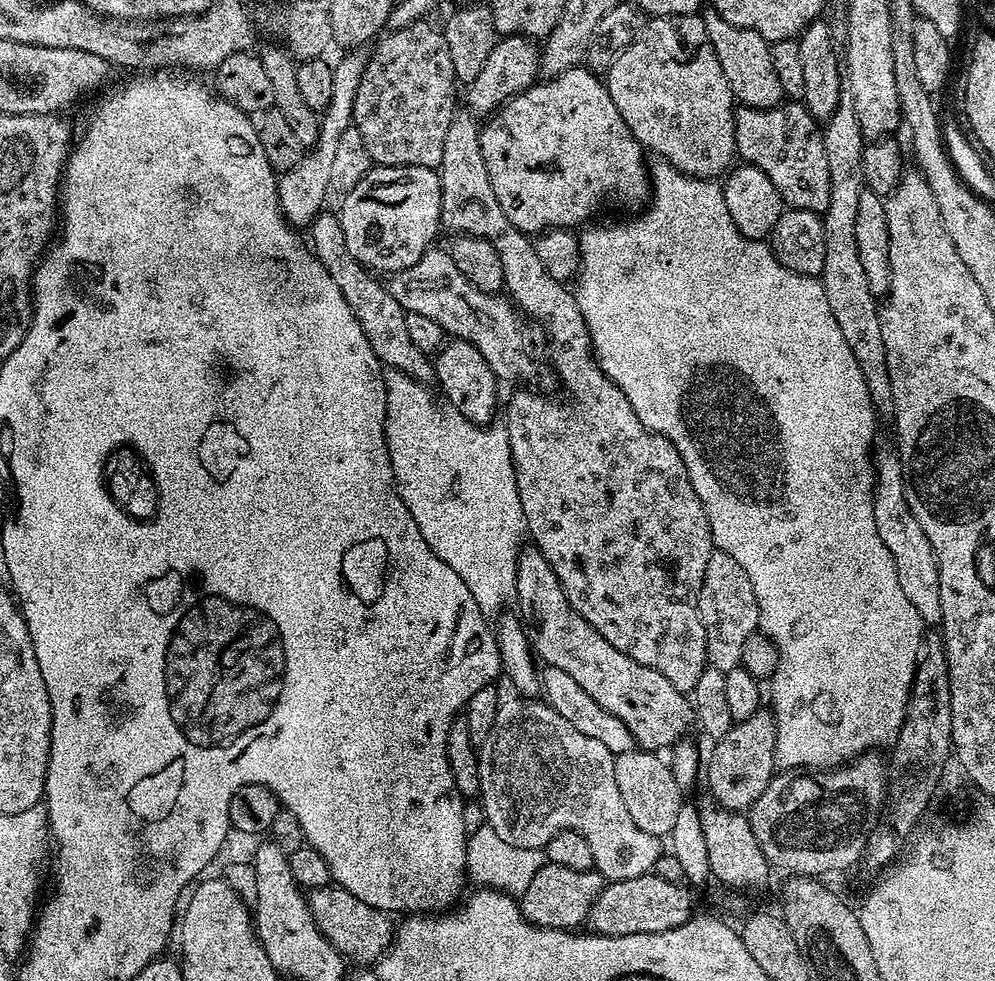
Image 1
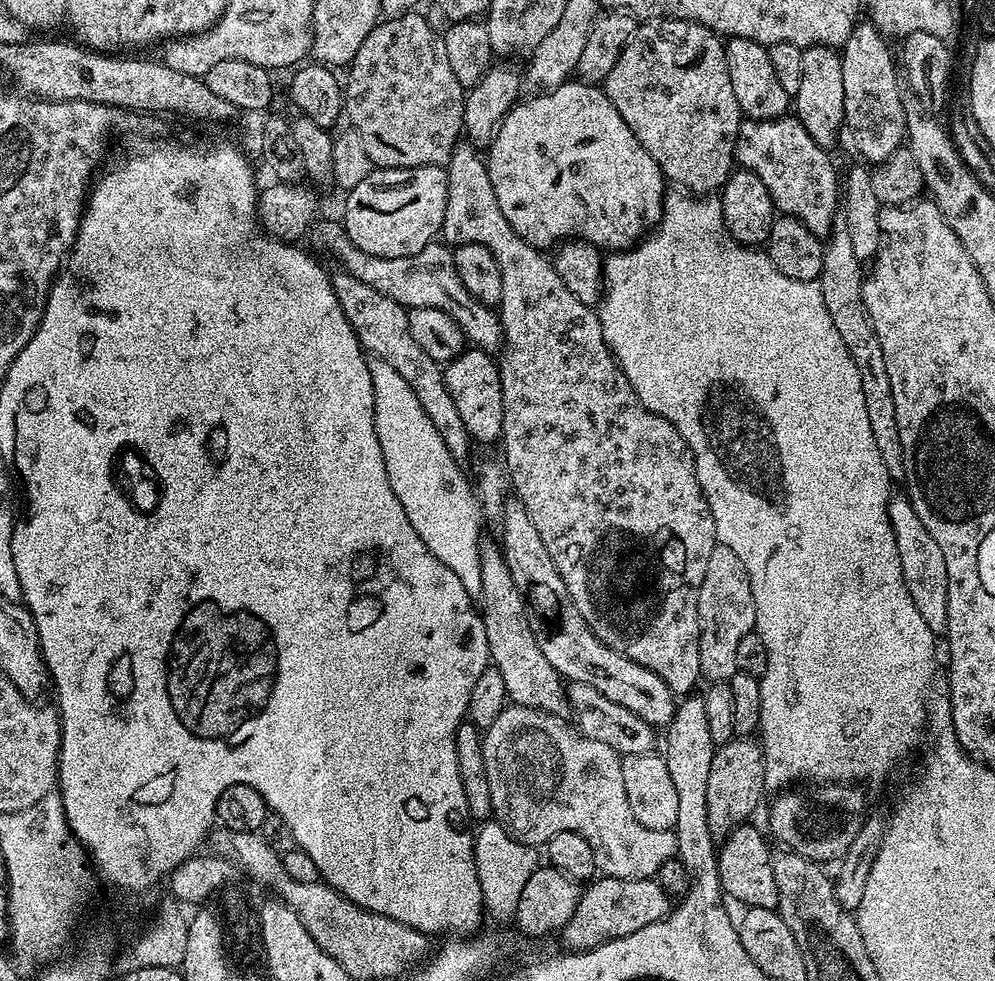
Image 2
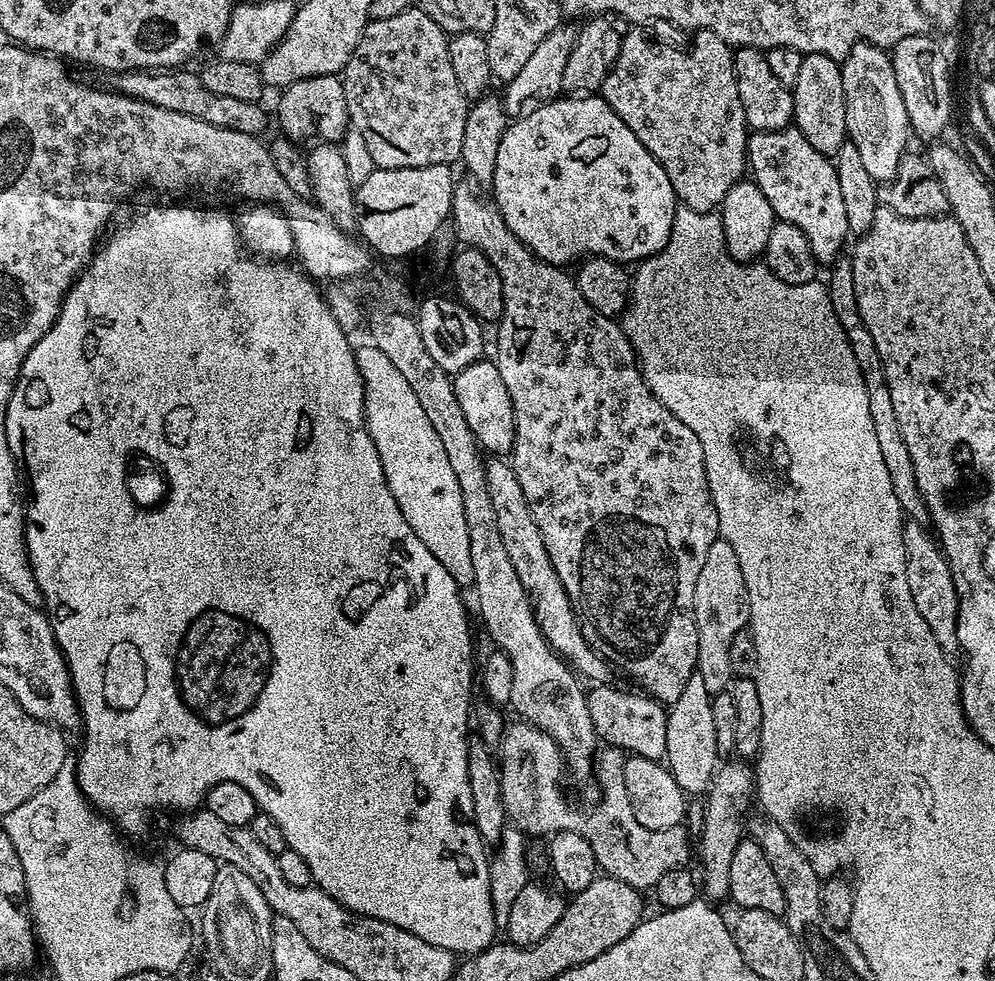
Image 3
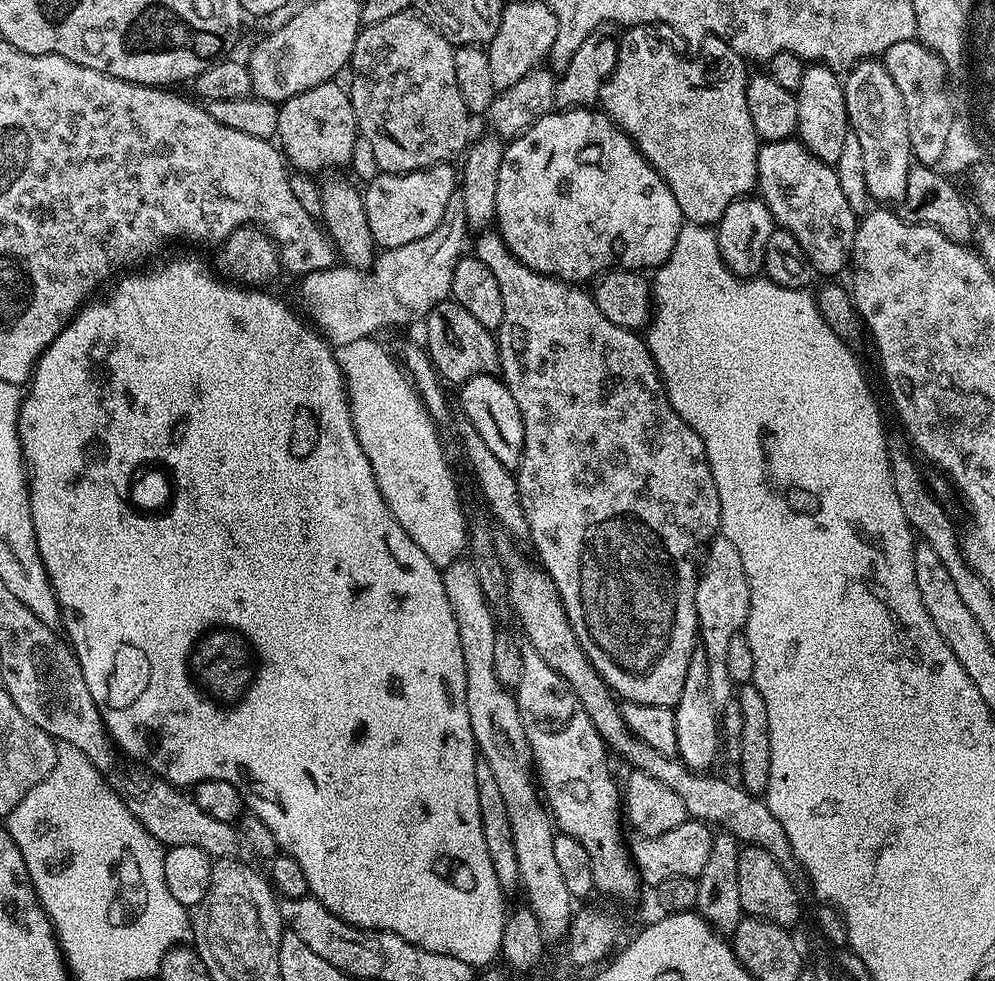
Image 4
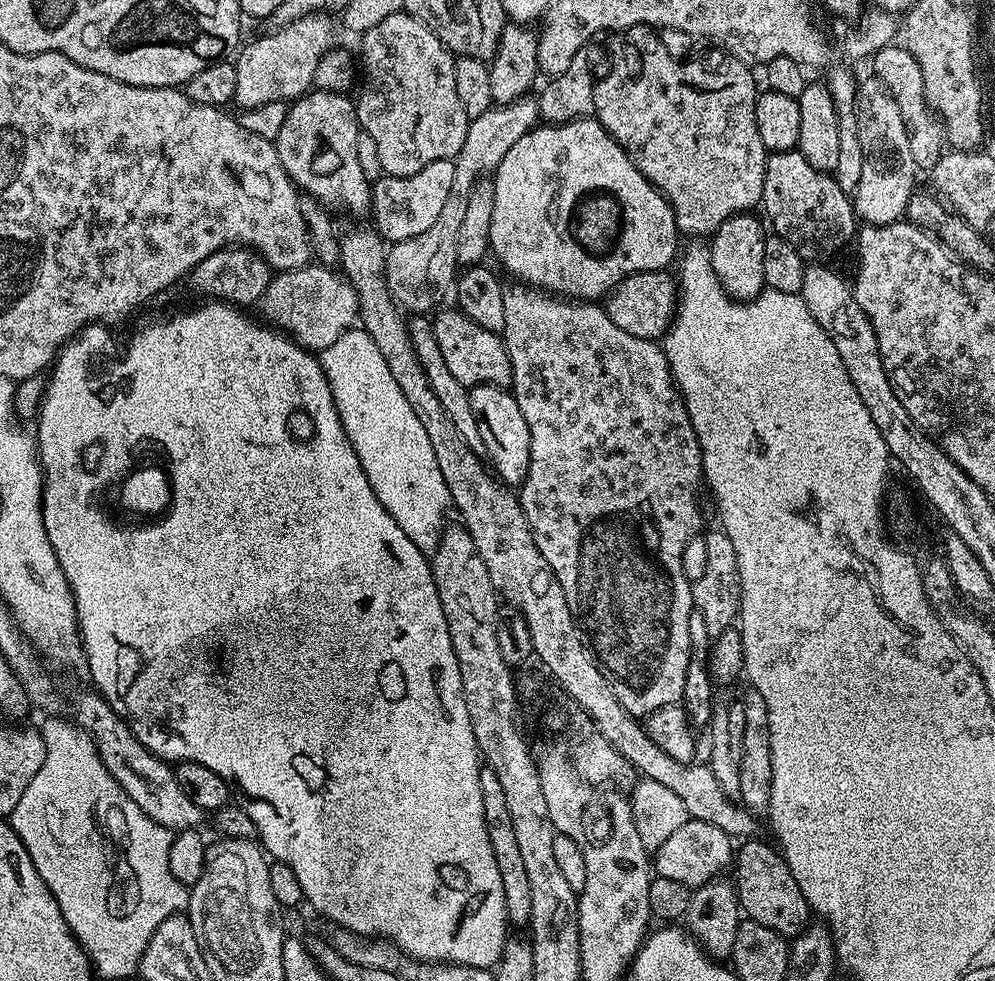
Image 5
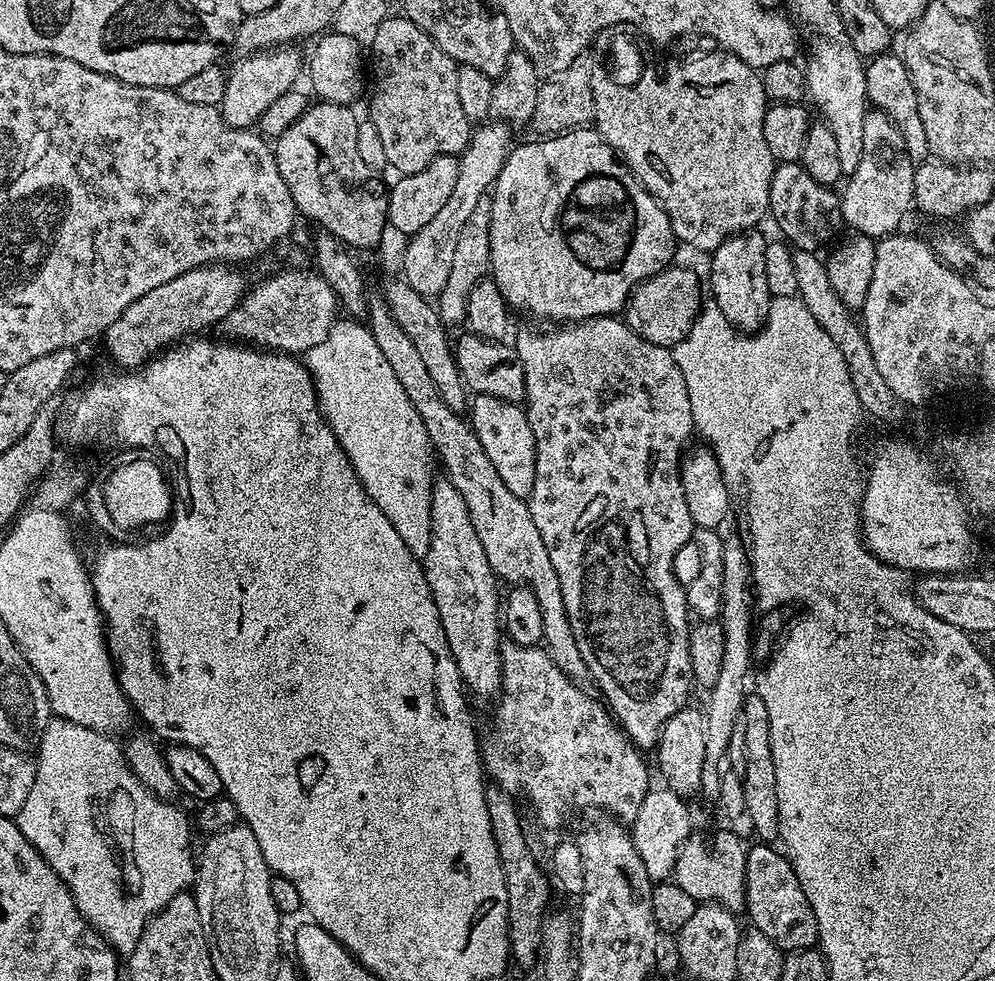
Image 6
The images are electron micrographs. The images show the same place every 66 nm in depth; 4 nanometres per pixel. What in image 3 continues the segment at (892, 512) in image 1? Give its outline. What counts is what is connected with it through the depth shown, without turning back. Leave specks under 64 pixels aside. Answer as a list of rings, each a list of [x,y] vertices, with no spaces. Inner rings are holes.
[[[915,522],[905,523],[904,545],[906,546],[906,578],[910,582],[910,594],[914,598],[914,606],[918,606],[918,614],[922,614],[926,626],[930,626],[930,634],[934,634],[934,642],[938,642],[938,646],[944,653],[959,653],[960,599],[943,548],[925,525]]]

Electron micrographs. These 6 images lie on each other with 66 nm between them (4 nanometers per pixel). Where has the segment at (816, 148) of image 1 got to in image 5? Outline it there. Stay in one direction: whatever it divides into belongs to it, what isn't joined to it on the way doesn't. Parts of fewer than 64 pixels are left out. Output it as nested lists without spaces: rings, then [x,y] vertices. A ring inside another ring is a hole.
[[[798,150],[771,153],[766,162],[763,215],[775,235],[781,236],[805,262],[828,262],[835,252],[853,243],[858,217],[849,193],[838,186],[835,175],[814,170]]]

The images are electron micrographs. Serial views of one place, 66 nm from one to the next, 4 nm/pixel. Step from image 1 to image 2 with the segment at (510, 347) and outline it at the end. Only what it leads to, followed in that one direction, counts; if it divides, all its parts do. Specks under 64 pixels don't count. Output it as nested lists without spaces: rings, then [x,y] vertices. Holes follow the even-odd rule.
[[[322,220],[314,228],[317,242],[340,263],[337,265],[343,271],[358,278],[358,282],[374,286],[378,294],[394,298],[394,302],[398,302],[403,308],[437,308],[450,314],[450,318],[460,323],[460,329],[464,331],[465,341],[469,345],[482,348],[489,354],[495,353],[501,347],[499,315],[464,289],[462,278],[458,278],[458,270],[454,266],[453,249],[447,243],[430,243],[418,250],[418,254],[406,258],[378,258],[358,250],[358,246],[354,246],[354,242],[350,242],[350,238],[345,234],[343,223],[336,221],[335,224],[332,220]]]

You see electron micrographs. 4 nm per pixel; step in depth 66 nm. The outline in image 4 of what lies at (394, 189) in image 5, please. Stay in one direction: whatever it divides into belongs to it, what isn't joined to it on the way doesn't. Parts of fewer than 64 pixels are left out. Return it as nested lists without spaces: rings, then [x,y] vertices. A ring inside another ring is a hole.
[[[445,162],[418,172],[385,172],[367,181],[362,192],[364,209],[377,246],[381,249],[406,246],[417,238],[426,238],[442,222],[442,214],[446,214],[446,206],[458,188],[458,172],[452,167]]]

